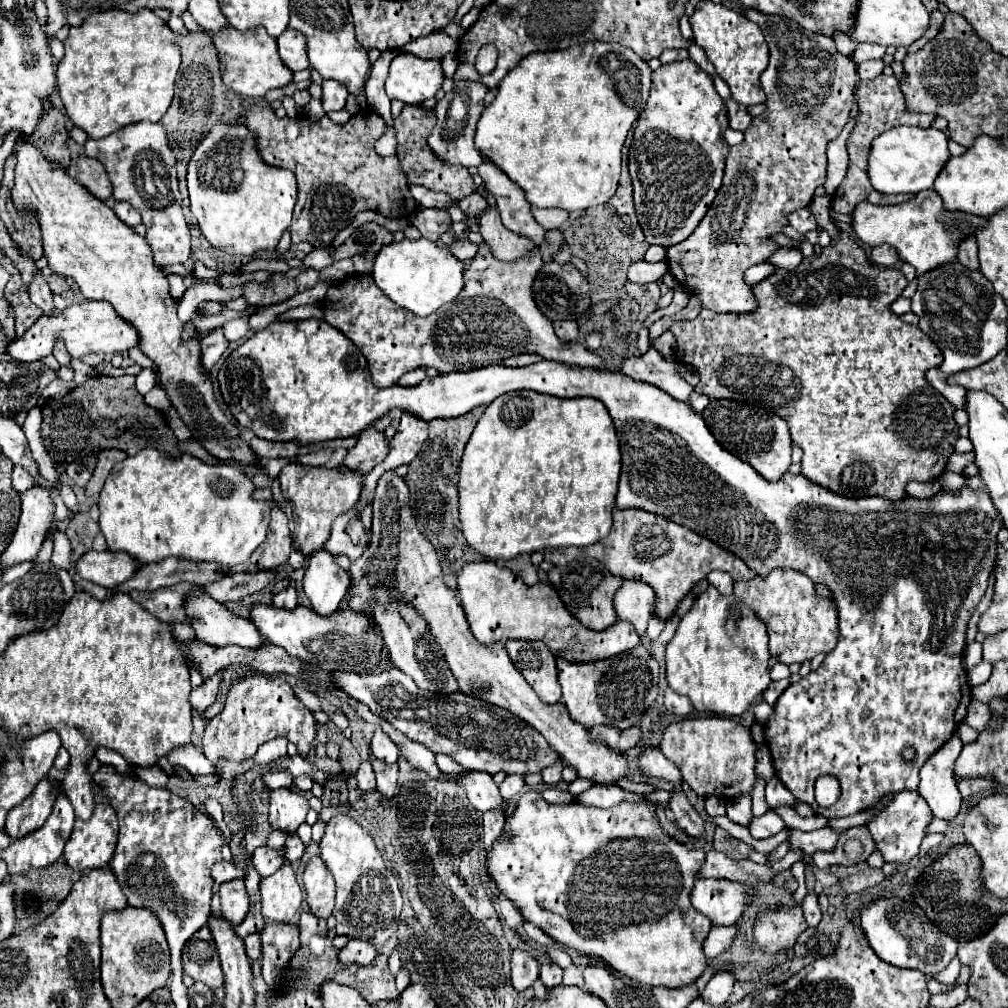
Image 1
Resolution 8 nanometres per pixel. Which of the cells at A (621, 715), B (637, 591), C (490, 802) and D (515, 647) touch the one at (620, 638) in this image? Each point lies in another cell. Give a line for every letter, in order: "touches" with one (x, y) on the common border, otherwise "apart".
A: touches (599, 659)
B: touches (632, 625)
C: apart
D: touches (534, 639)

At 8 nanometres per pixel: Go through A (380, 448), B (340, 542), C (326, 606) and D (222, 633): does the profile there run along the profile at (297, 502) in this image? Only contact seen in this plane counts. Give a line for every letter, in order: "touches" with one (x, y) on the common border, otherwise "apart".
A: touches (353, 470)
B: touches (334, 522)
C: touches (315, 550)
D: apart

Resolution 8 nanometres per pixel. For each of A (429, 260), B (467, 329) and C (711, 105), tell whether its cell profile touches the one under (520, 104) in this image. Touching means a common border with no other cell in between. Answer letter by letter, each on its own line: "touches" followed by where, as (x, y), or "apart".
A: apart
B: touches (510, 179)
C: touches (647, 97)

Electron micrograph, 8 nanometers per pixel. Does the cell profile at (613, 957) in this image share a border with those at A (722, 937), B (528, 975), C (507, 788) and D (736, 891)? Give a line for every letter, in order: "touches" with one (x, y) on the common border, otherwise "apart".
A: touches (704, 944)
B: apart
C: touches (520, 794)
D: touches (696, 908)

